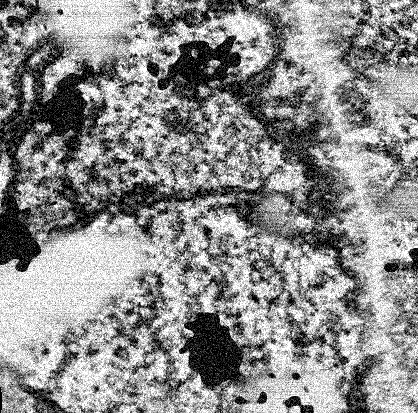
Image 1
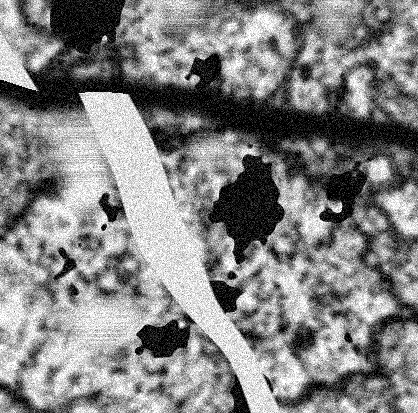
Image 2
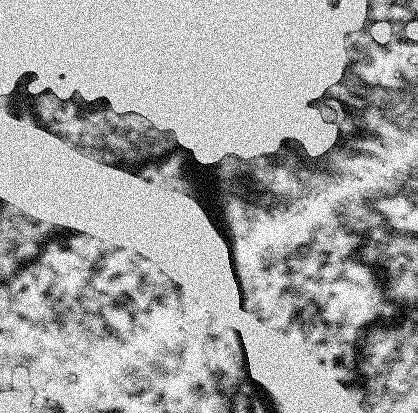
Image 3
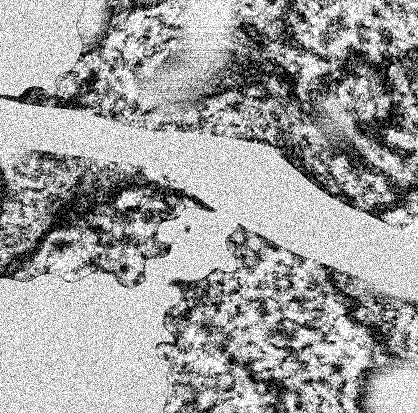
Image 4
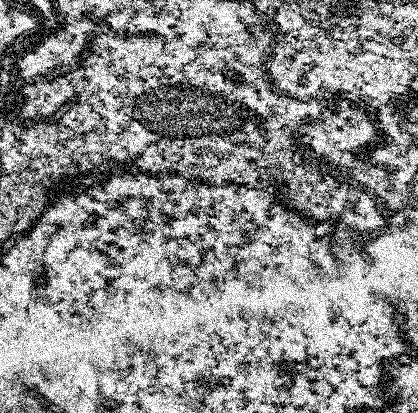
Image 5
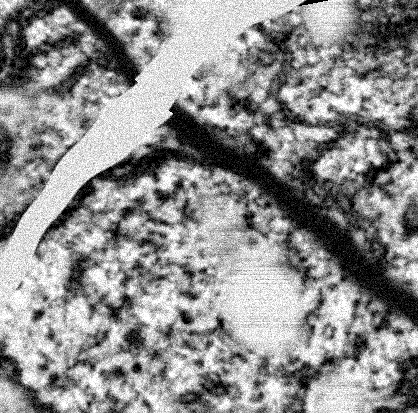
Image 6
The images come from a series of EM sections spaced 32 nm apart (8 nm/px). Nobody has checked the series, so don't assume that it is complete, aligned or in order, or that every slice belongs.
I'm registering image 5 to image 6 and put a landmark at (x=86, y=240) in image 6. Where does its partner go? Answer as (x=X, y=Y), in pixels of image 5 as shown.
(x=48, y=251)

